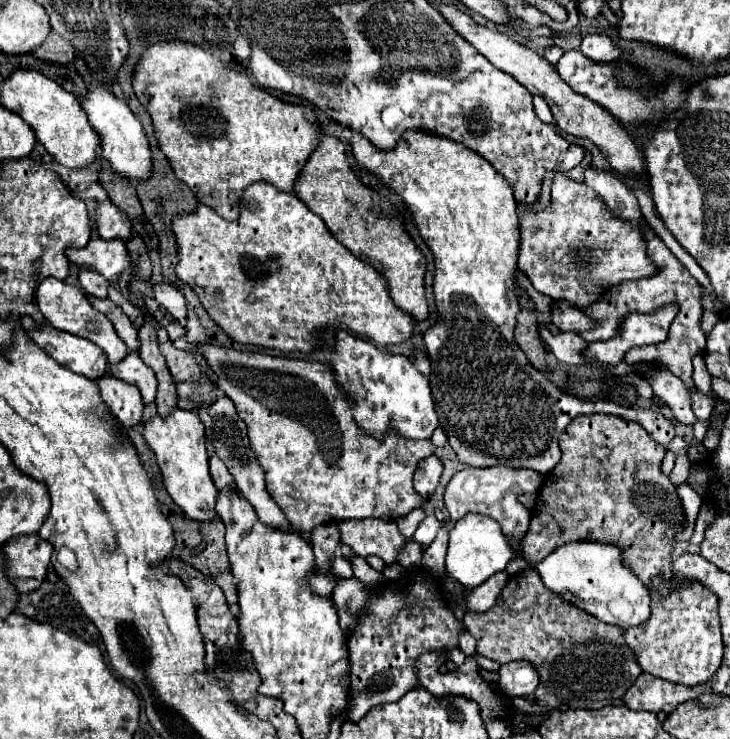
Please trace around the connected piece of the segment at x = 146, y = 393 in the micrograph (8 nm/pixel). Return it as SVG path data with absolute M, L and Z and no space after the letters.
M128 354L120 364L110 366L110 374L138 386L142 400L146 406L150 406L154 402L156 396L156 376L152 372L152 368L148 368L138 354Z

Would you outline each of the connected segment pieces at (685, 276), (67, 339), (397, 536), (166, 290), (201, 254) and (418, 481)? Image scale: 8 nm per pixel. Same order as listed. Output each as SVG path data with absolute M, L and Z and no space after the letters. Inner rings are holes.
M646 228L646 242L648 242L648 256L652 256L652 260L656 260L656 266L660 266L660 274L648 278L648 280L638 280L632 284L622 284L620 288L612 288L612 292L604 294L596 304L584 308L584 312L588 316L594 316L594 320L598 320L600 328L594 328L592 332L582 332L580 336L586 342L596 342L596 340L610 340L616 336L624 316L628 316L630 312L642 312L642 314L652 314L656 312L656 308L660 310L664 304L678 304L678 314L676 320L670 326L668 338L660 344L652 344L652 346L644 346L644 348L632 348L626 356L624 362L626 364L634 364L640 360L646 362L656 362L656 360L664 360L664 368L670 370L672 374L676 374L688 388L692 388L692 410L698 418L698 422L694 424L696 428L696 436L704 438L706 430L708 430L708 420L714 408L714 398L708 398L700 392L694 390L694 382L692 382L692 356L702 354L706 348L706 336L700 330L700 316L702 316L701 303L701 285L684 270L684 266L676 260L676 256L664 248L664 244L654 236L654 232L650 232ZM612 296L612 302L610 302Z
M30 316L20 318L22 328L30 334L30 338L56 362L70 368L72 372L84 374L90 380L98 380L106 374L106 356L100 352L96 344L84 340L80 336L72 336L68 332L60 332L46 322L36 322Z
M346 520L338 524L344 544L356 550L358 556L380 556L386 564L398 562L400 548L406 546L406 538L398 532L396 522L384 520Z
M164 282L154 284L152 290L154 290L156 302L160 306L164 306L172 314L172 318L184 326L184 322L186 322L186 300L184 300L182 292L176 286L164 284Z
M264 180L244 188L240 198L240 220L228 222L218 216L214 208L198 204L194 212L176 214L172 230L178 244L176 276L194 290L208 316L234 342L276 348L282 352L310 352L318 342L318 330L326 326L368 336L378 346L400 344L412 334L414 320L392 304L386 280L372 266L346 250L330 234L324 220L310 212L302 200Z
M436 456L424 458L418 464L416 474L414 474L414 488L416 488L416 492L422 494L422 496L432 494L436 490L436 486L438 486L440 474L442 474L442 462Z

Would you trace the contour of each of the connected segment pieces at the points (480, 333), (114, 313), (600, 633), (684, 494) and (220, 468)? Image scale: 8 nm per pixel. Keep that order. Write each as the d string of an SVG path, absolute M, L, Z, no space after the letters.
M412 130L412 132L408 132L408 134L404 134L402 136L402 142L392 150L392 152L382 152L382 150L378 150L378 148L374 148L364 136L360 136L358 132L352 132L352 154L354 154L354 158L356 158L356 162L358 162L358 166L360 168L368 168L382 184L386 184L392 192L396 192L402 200L404 200L404 204L406 204L406 208L408 208L408 212L410 212L410 216L412 216L412 220L414 220L414 224L416 224L416 228L418 228L418 232L420 232L420 236L422 236L422 240L426 242L426 246L430 248L430 252L432 252L432 256L434 256L434 302L436 302L436 310L438 310L438 318L436 318L436 324L432 326L432 328L428 328L428 332L424 334L424 346L426 346L426 352L428 352L428 358L430 358L430 366L432 366L432 372L430 372L430 376L428 376L428 380L430 380L430 388L432 388L432 398L434 398L434 406L436 406L436 414L438 414L438 420L440 420L440 428L444 430L444 434L448 436L448 444L452 446L452 450L456 452L456 456L458 456L458 460L462 462L462 464L466 464L466 466L476 466L476 468L488 468L488 466L510 466L510 468L530 468L530 470L536 470L536 472L540 472L540 474L548 474L556 464L558 464L558 460L560 460L560 448L558 448L558 440L560 440L560 434L564 432L564 428L570 424L570 420L572 418L576 418L578 414L592 414L592 412L610 412L610 414L618 414L618 416L622 416L622 418L626 418L626 420L634 420L634 422L640 422L642 424L642 428L654 438L654 442L658 442L658 444L662 444L662 446L668 446L670 442L672 442L672 438L676 436L676 430L674 430L674 424L668 420L668 418L664 418L658 410L642 410L642 408L628 408L628 406L620 406L620 404L612 404L612 402L608 402L608 400L598 400L598 402L586 402L586 400L578 400L576 396L572 396L572 394L564 394L556 384L552 384L540 370L536 370L532 364L530 364L530 360L526 358L526 354L522 352L522 348L516 344L516 340L514 340L514 328L516 328L516 314L518 314L518 310L520 310L520 302L518 302L518 294L516 294L516 290L520 288L520 284L518 284L518 252L520 252L520 222L518 222L518 214L516 214L516 200L514 200L514 196L512 196L512 188L510 188L510 184L508 184L508 180L504 180L504 176L500 176L498 172L496 172L496 168L488 162L488 160L484 160L480 154L476 154L476 152L472 152L470 148L464 148L462 144L456 144L456 142L452 142L452 140L446 140L446 138L440 138L440 136L430 136L430 134L424 134L424 132L416 132L416 130Z
M88 296L88 300L90 300L90 304L98 310L98 312L102 312L112 324L114 324L114 328L116 328L116 332L118 332L118 336L126 342L126 346L128 348L138 348L138 336L136 336L136 328L132 326L132 322L128 320L128 316L112 302L112 300L108 300L108 298L96 298L96 296Z
M534 568L510 576L508 584L498 596L498 602L486 612L466 612L464 624L466 630L478 642L476 654L496 660L498 664L524 660L538 670L540 686L536 690L536 698L538 704L546 710L558 708L560 704L584 710L598 710L610 706L614 700L622 698L626 690L634 684L634 680L642 674L634 650L624 642L624 630L620 626L600 622L594 616L588 616L586 612L580 612L578 608L570 608L570 604L564 604L556 594L548 592Z
M682 484L678 486L678 494L680 494L680 500L684 504L684 510L686 510L686 516L688 516L688 528L676 536L676 540L690 540L692 536L692 530L694 530L694 522L696 522L696 516L698 516L698 510L700 510L700 504L702 504L702 498L688 486L688 484Z
M216 452L210 456L210 474L212 474L212 480L214 480L214 484L216 484L218 490L222 490L226 486L236 488L234 482L232 482L232 476L228 472L228 468L224 466L224 462L220 460L220 456Z

